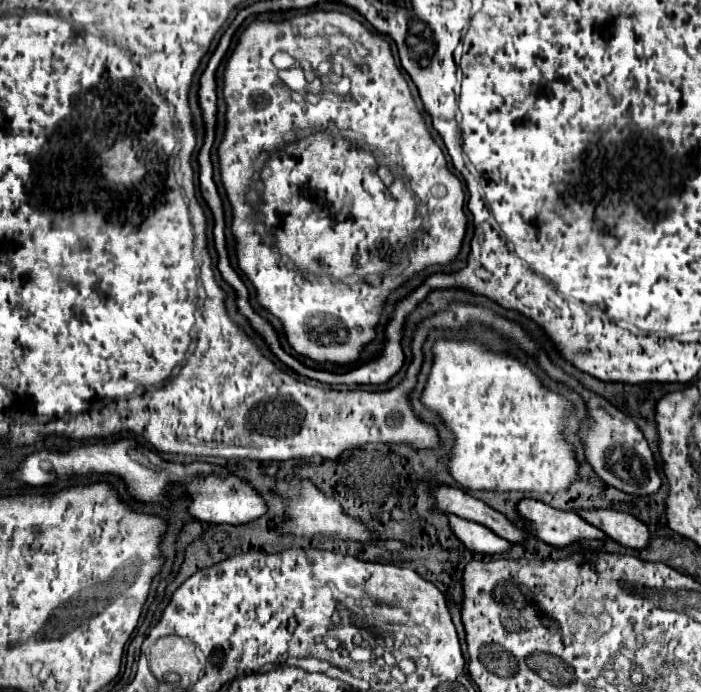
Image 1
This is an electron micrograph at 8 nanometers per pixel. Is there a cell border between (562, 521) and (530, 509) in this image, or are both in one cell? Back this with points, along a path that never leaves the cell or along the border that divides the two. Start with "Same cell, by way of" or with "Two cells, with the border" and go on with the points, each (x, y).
Same cell, by way of (546, 519)

